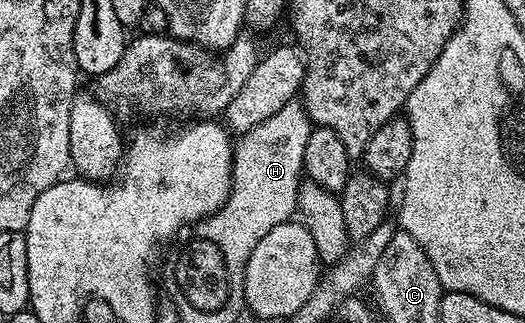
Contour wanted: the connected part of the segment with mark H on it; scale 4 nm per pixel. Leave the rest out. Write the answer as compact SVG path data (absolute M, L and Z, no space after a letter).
M292 101L254 130L243 133L235 143L231 193L223 207L196 228L201 239L214 242L222 252L231 293L241 291L246 262L258 242L274 226L289 221L295 215L297 190L304 176L306 143L313 127L303 105Z

